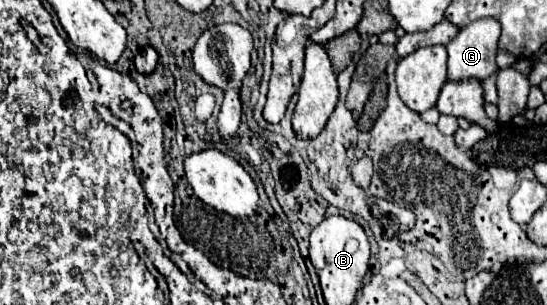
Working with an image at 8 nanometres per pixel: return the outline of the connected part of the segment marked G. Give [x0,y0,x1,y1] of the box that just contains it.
[447,17,499,81]

